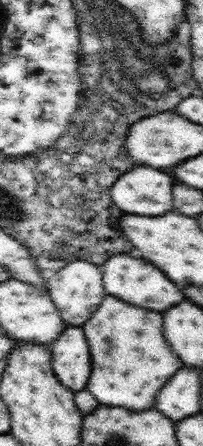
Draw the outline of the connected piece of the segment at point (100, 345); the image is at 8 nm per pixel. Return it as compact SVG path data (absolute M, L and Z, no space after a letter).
M107 295L82 328L93 359L87 391L105 405L119 405L133 411L151 409L159 389L181 367L181 361L163 337L163 315L127 305Z

